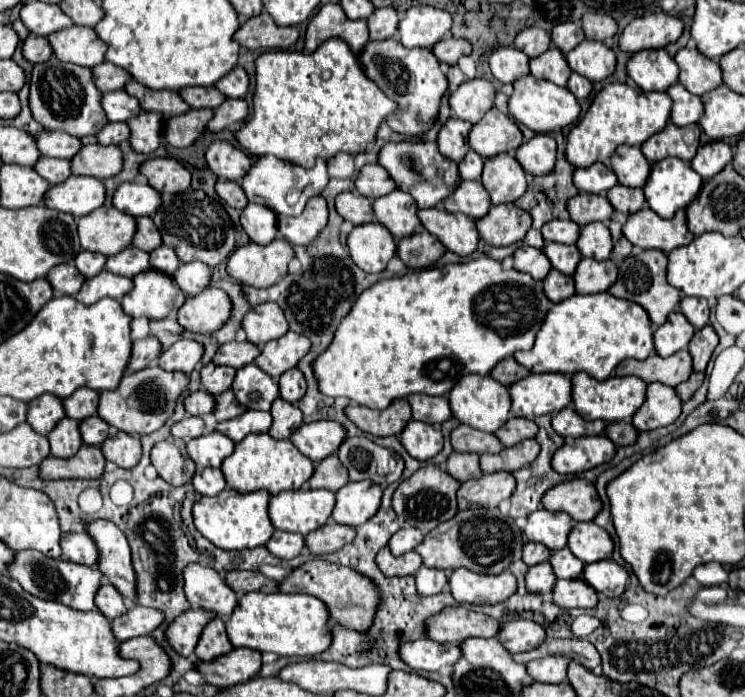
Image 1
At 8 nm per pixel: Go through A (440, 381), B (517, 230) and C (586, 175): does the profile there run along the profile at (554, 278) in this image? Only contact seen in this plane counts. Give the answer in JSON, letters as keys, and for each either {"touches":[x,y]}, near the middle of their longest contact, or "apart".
{"A":{"touches":[546,293]},"B":"apart","C":"apart"}

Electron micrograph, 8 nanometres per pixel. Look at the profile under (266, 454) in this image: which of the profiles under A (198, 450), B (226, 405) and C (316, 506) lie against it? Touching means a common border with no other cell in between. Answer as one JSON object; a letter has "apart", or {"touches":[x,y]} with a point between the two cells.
{"A":{"touches":[229,456]},"B":"apart","C":{"touches":[288,491]}}

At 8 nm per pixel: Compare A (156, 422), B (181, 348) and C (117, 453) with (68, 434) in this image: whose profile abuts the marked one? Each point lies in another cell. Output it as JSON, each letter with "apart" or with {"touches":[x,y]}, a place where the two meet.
{"A":"apart","B":"apart","C":"apart"}

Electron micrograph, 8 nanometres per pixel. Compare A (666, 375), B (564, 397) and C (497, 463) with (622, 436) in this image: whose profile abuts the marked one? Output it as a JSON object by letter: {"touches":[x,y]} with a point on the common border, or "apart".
{"A":"apart","B":"apart","C":"apart"}

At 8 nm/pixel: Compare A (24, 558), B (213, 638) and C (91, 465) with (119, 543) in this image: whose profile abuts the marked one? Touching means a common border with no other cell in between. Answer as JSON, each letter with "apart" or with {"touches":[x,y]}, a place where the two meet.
{"A":{"touches":[99,571]},"B":"apart","C":"apart"}

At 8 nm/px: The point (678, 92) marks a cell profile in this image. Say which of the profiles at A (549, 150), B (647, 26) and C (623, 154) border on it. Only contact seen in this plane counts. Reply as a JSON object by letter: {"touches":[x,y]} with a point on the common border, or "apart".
{"A":"apart","B":"apart","C":"apart"}

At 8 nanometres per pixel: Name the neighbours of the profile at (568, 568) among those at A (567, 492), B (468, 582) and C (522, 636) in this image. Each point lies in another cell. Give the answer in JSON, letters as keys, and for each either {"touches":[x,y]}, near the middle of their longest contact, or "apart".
{"A":"apart","B":"apart","C":"apart"}

